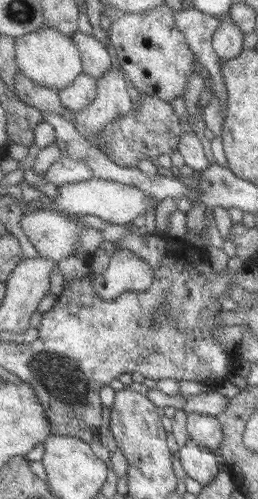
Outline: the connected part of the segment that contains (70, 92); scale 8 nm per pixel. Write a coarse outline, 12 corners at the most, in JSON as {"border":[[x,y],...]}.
{"border":[[83,72],[60,89],[62,104],[77,114],[96,98],[97,78]]}

